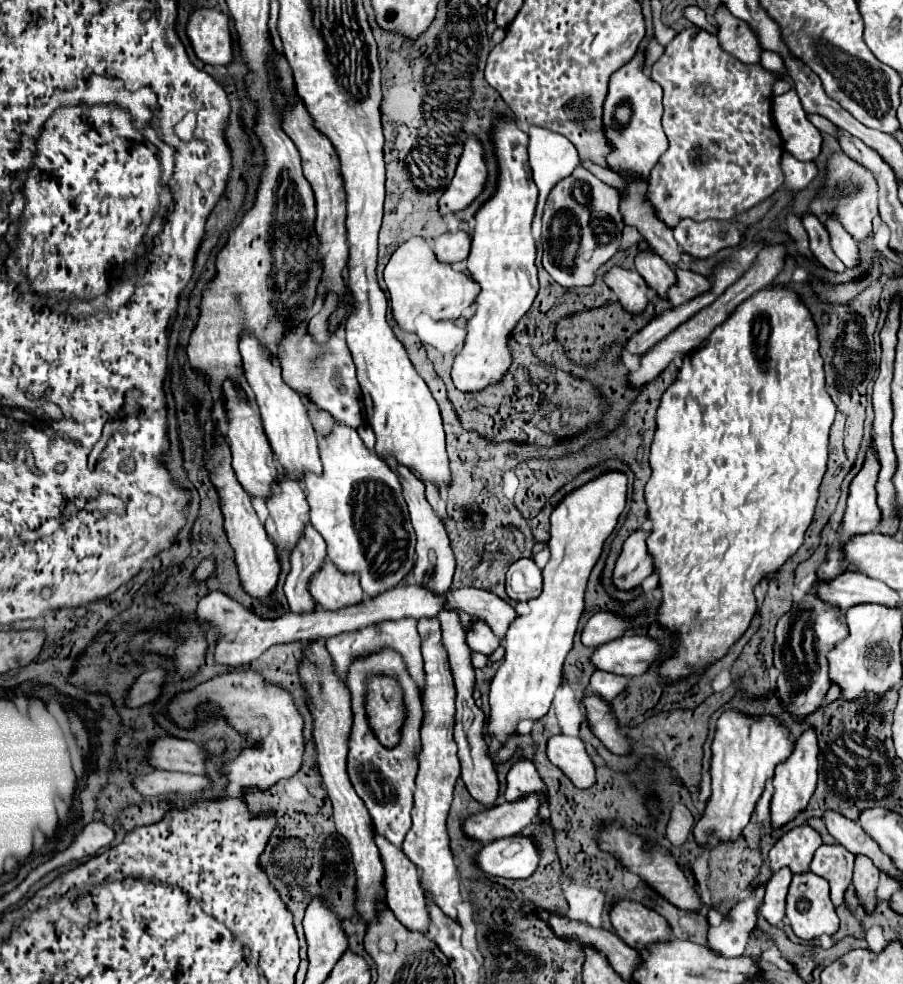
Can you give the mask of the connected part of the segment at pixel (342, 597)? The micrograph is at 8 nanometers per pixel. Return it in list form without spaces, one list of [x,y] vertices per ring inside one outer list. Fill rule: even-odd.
[[[324,561],[320,571],[316,571],[308,581],[308,591],[316,603],[328,607],[346,607],[348,603],[360,603],[362,587],[356,573],[342,573],[332,561]]]

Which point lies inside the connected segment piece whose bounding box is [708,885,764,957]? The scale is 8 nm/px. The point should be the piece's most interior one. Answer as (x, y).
(729, 939)

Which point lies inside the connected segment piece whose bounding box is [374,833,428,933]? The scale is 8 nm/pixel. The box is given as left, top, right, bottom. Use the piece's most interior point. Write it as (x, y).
(405, 898)

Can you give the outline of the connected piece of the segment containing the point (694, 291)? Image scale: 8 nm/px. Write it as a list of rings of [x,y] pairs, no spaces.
[[[678,269],[676,275],[678,275],[678,283],[672,287],[672,291],[670,291],[670,295],[668,295],[668,301],[670,301],[674,307],[692,301],[694,297],[706,293],[706,291],[712,287],[712,283],[710,283],[704,275],[700,275],[700,273]]]

